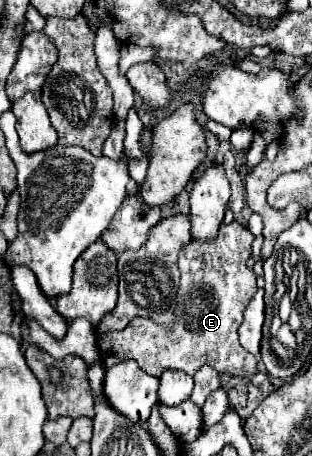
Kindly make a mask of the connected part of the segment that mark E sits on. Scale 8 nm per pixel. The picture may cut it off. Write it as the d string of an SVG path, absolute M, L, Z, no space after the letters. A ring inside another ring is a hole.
M238 221L218 227L218 237L212 241L192 239L180 249L178 269L180 281L192 281L192 295L182 297L182 307L176 309L176 323L172 327L160 325L146 317L134 317L124 331L110 331L100 337L100 351L106 365L134 359L146 373L160 377L166 369L178 369L194 375L202 365L214 367L218 373L252 377L258 369L258 359L248 353L238 341L238 327L242 311L252 299L256 277L246 269L246 259L252 255L254 235Z

